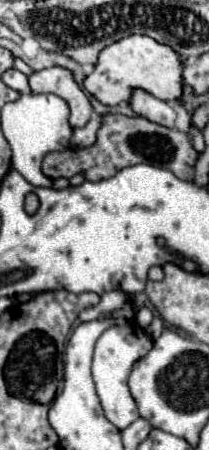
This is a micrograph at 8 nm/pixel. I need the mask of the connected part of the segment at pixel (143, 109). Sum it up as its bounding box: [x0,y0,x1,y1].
[130,91,176,127]

